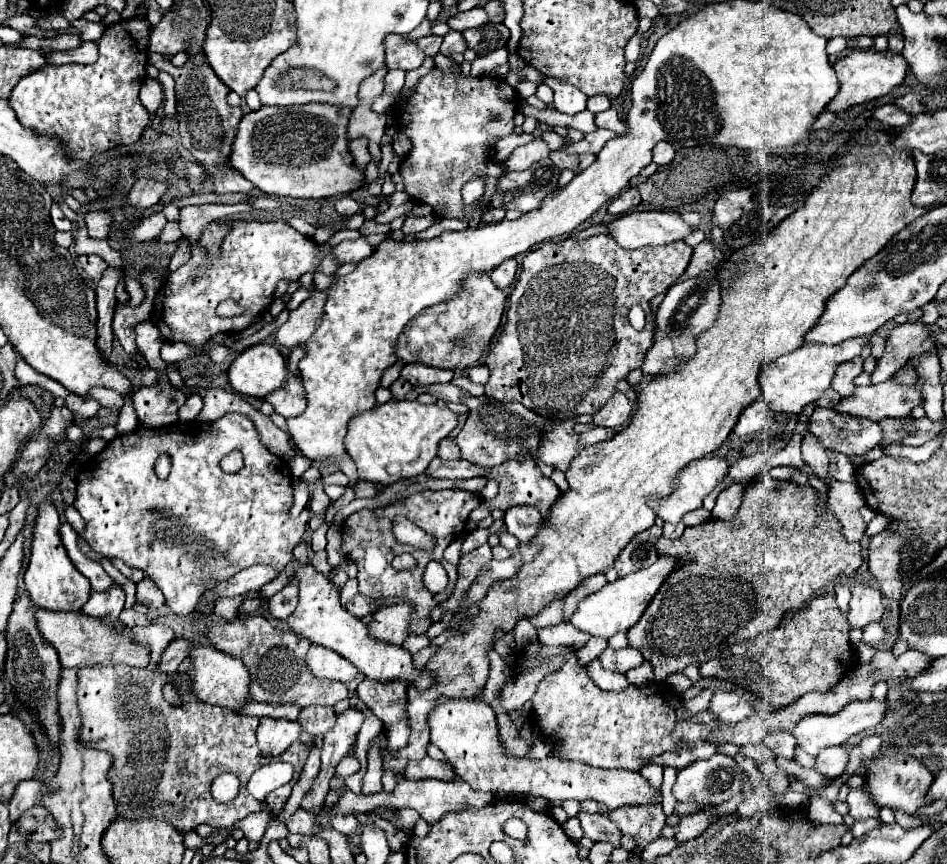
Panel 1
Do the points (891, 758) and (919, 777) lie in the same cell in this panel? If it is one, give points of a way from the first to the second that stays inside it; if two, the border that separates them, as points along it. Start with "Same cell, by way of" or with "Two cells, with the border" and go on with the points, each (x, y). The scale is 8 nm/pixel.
Same cell, by way of (911, 773)

